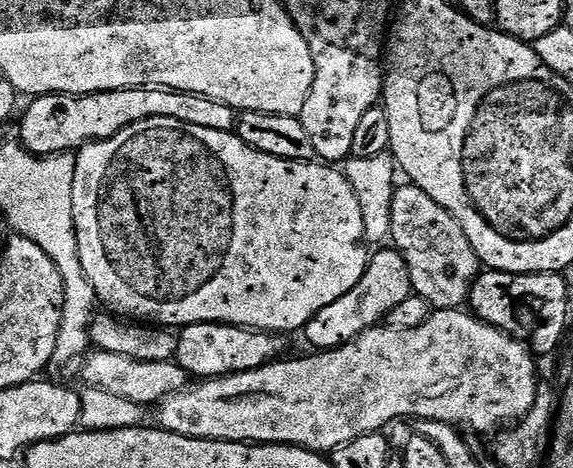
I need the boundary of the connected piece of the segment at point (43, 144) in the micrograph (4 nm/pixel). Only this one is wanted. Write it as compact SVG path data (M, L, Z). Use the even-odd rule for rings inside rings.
M145 87L142 89L119 89L113 93L89 93L83 97L71 95L49 95L37 97L20 121L19 140L33 155L67 153L79 150L90 141L104 141L128 125L142 119L165 117L178 119L198 127L210 124L208 109L210 102L206 95L194 95L177 89Z

